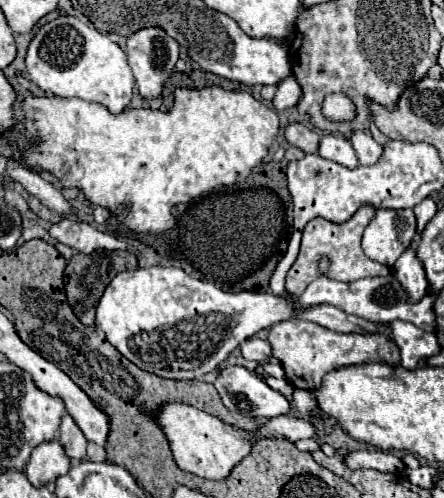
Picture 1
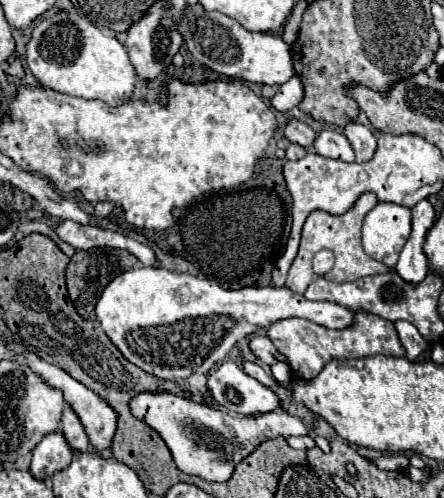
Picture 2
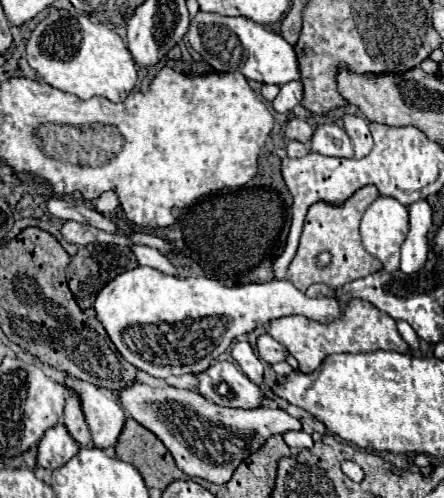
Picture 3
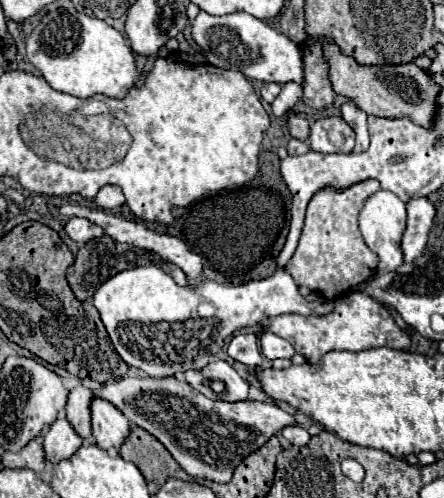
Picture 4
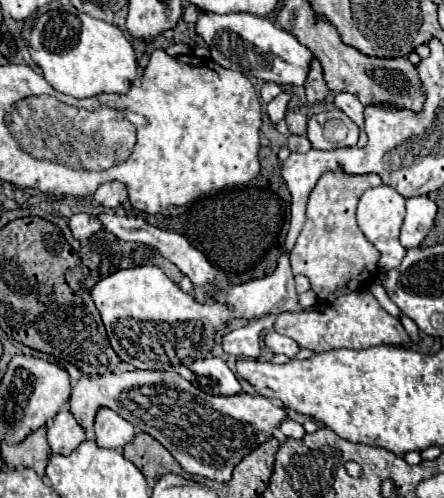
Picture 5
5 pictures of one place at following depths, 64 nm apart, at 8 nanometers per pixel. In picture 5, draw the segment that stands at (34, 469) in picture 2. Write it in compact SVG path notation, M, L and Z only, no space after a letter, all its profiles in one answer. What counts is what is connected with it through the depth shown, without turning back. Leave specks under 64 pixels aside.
M62 408L48 424L48 446L52 454L70 454L86 440L84 430L76 424L68 408Z

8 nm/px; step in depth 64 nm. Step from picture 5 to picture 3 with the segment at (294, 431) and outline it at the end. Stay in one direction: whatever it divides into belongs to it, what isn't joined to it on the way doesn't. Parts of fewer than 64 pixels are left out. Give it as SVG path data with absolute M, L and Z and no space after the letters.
M286 432L284 434L284 442L294 448L294 450L304 450L304 448L312 448L312 436L306 432Z

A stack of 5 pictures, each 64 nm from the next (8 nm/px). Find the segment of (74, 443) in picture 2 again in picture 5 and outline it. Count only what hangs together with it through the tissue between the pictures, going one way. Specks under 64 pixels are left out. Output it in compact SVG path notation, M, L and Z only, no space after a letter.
M132 370L124 374L104 372L100 376L82 376L72 388L70 412L86 430L88 440L94 436L94 416L102 406L124 416L136 430L154 436L188 474L216 482L228 482L234 466L266 442L272 436L272 430L286 420L284 408L264 396L208 396L174 370Z

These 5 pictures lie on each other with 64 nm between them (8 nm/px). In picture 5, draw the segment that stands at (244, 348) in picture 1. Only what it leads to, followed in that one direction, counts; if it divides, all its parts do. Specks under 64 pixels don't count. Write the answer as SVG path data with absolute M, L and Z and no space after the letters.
M270 330L270 332L266 334L264 346L266 346L272 354L284 354L284 356L288 356L288 358L294 358L294 356L298 354L298 350L300 350L298 344L296 344L292 338L280 336L280 334L274 332L274 330Z

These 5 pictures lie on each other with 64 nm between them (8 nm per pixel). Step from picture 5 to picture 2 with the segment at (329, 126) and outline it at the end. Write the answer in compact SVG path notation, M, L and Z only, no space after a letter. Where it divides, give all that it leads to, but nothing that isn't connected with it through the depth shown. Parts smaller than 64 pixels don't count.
M322 130L314 142L314 150L326 158L354 162L354 152L348 138L336 130Z

